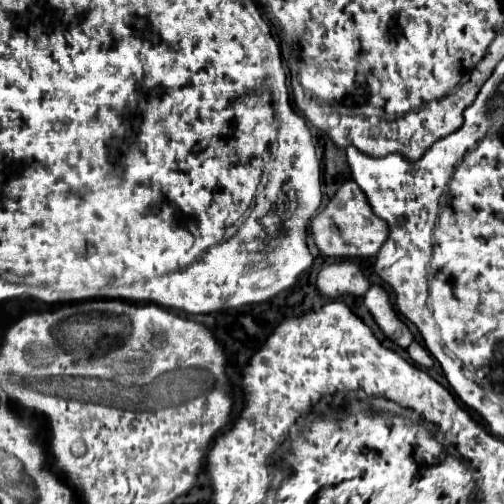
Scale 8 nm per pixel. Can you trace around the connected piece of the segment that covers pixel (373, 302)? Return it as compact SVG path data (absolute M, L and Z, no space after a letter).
M376 283L370 285L370 289L364 295L364 305L372 313L374 321L380 325L384 335L390 337L394 343L398 343L400 347L408 347L414 341L410 329L394 311L390 297L382 285L376 285Z

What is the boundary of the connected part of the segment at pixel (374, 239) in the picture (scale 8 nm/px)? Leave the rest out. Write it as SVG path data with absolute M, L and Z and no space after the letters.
M348 179L330 201L332 203L328 203L326 209L320 211L310 223L314 241L320 253L328 257L372 257L376 255L390 231L386 229L386 221L382 221L370 209L370 203L366 201L366 195L358 189L358 185L354 185L354 181Z

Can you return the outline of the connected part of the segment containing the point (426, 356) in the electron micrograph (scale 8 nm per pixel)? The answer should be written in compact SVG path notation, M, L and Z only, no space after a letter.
M414 341L414 343L408 347L408 353L410 353L410 357L412 357L418 365L432 367L432 357L430 357L430 353L424 349L424 345L422 345L422 343Z

